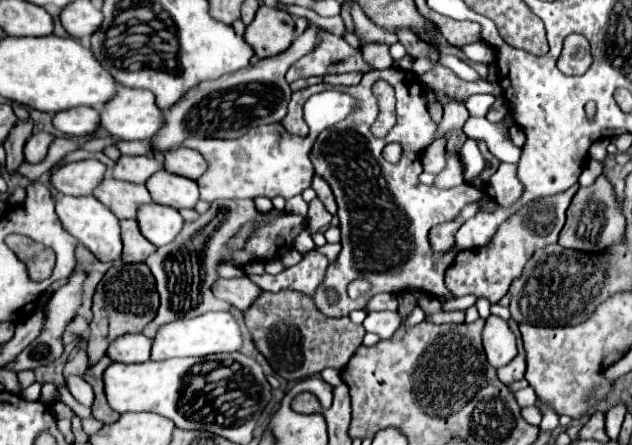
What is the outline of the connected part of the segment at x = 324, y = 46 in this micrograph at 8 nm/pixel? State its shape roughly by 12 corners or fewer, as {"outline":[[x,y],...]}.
{"outline":[[324,31],[288,69],[294,83],[312,75],[368,69],[360,49]]}

